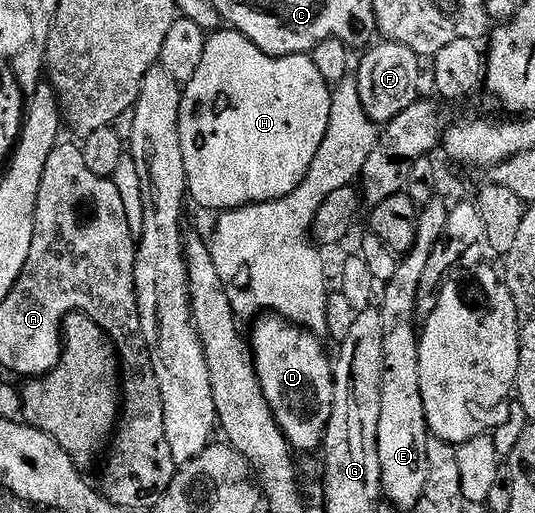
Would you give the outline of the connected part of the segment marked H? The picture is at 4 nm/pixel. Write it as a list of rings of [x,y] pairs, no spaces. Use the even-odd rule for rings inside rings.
[[[233,30],[222,31],[215,31],[207,39],[204,58],[200,58],[196,74],[182,89],[178,125],[189,199],[202,208],[229,210],[279,200],[304,182],[304,174],[308,174],[324,134],[328,134],[332,88],[309,55],[269,56],[247,36]]]

